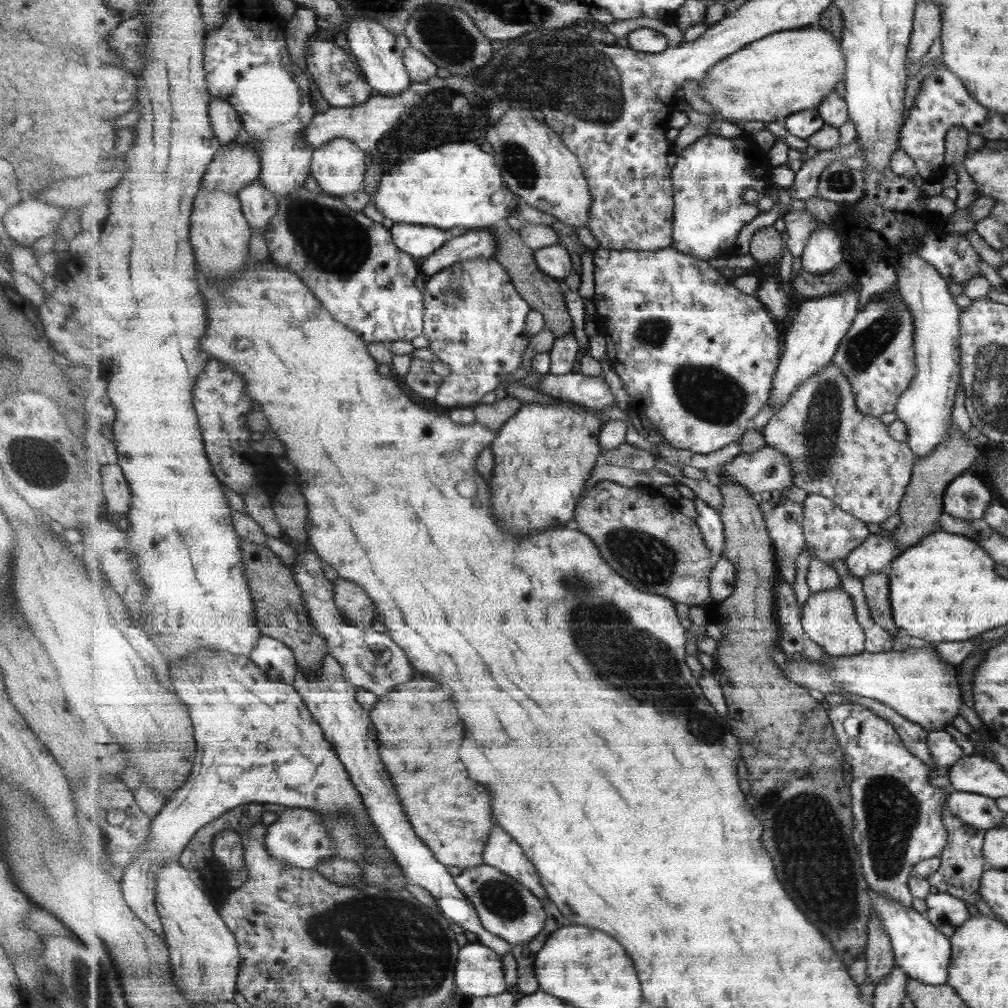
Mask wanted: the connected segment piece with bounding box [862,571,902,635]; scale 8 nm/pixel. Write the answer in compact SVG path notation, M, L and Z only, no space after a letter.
M888 571L870 574L863 580L864 593L869 603L874 621L890 634L901 634L893 622L893 607L891 606L890 575Z

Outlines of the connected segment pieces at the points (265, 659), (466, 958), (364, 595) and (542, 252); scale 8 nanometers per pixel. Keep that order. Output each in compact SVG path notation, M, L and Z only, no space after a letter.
M262 635L250 659L273 681L295 684L298 664L293 650L272 636Z
M480 942L466 943L458 955L456 986L461 994L485 998L508 991L504 961Z
M337 578L335 584L336 605L341 612L352 625L368 630L378 614L378 606L373 597L352 580Z
M562 245L541 248L535 252L535 260L541 271L553 279L566 280L573 274L572 255Z

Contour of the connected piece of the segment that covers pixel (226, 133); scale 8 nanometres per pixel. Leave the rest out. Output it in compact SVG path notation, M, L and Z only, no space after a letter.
M213 97L210 102L210 121L215 136L222 145L237 140L244 128L240 112L228 100Z

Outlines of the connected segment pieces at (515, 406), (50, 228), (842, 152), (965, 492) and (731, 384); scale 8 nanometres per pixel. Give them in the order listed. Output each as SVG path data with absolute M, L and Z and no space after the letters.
M508 395L495 403L477 404L473 407L476 414L476 422L487 428L499 432L505 423L523 408L525 403Z
M23 197L5 213L2 224L17 246L31 247L38 238L52 235L64 211L41 199Z
M858 138L855 142L847 146L840 146L829 151L821 151L811 160L805 161L799 172L796 172L794 185L787 190L792 199L795 200L811 200L815 196L819 196L818 184L820 183L820 174L832 162L840 158L849 156L860 156L860 144Z
M964 472L944 488L943 512L953 519L981 520L991 504L991 492L975 475Z
M672 247L655 252L598 248L594 251L593 256L596 293L590 304L594 307L595 314L601 316L601 328L605 332L603 336L608 340L608 360L630 397L629 410L647 417L665 440L678 449L689 449L693 452L709 454L735 440L741 440L741 436L752 426L753 418L768 404L774 384L773 380L779 370L784 331L776 323L772 314L768 312L757 296L741 292L733 284L732 279L725 278L718 268L713 268L705 260L677 252Z

